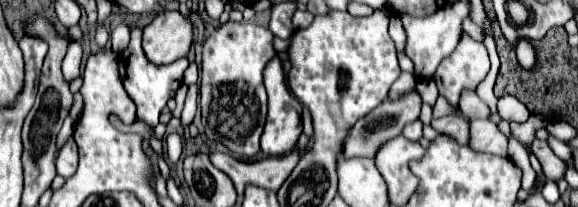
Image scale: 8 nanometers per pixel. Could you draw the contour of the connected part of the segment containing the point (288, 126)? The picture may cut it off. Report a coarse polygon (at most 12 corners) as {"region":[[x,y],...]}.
{"region":[[277,55],[263,71],[269,95],[261,151],[285,155],[303,131]]}

